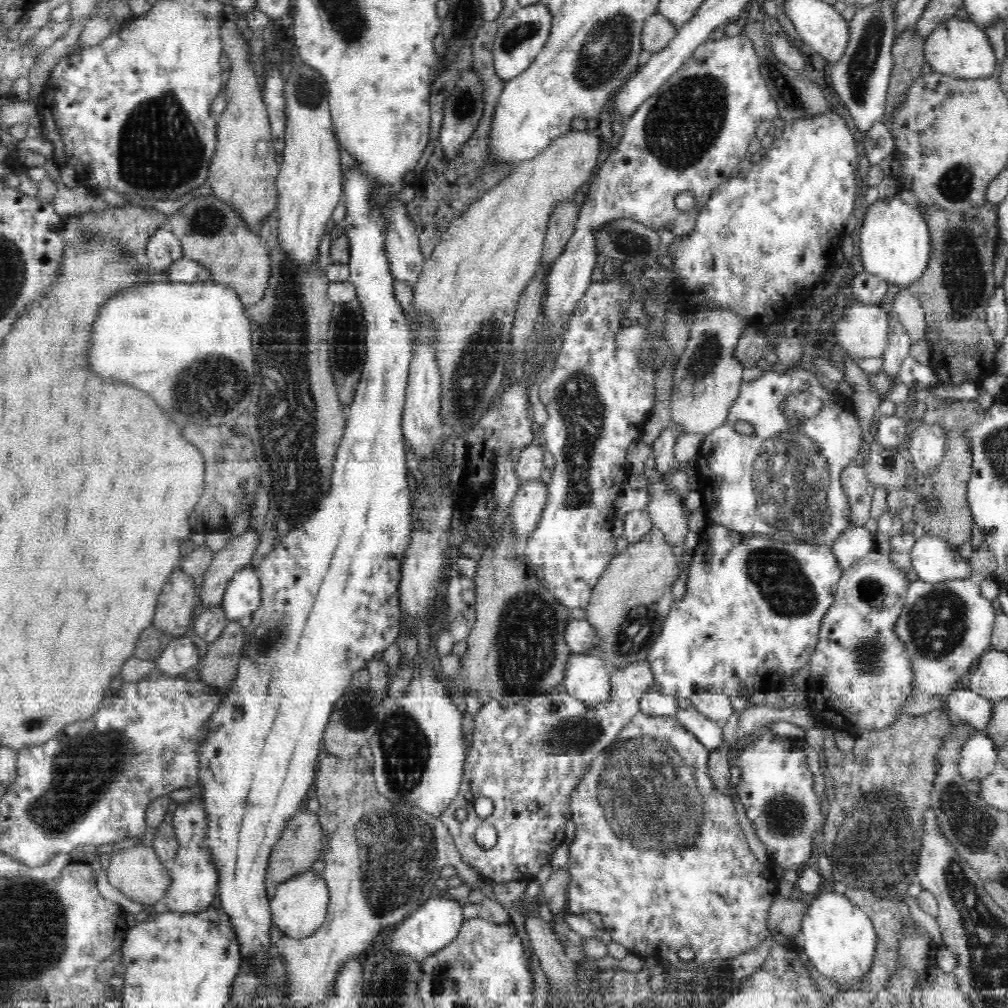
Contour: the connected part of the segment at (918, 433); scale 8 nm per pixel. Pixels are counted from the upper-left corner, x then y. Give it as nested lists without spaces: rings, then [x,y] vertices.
[[[922,425],[913,431],[907,456],[911,456],[917,474],[931,476],[937,473],[945,442],[945,430],[940,425]]]

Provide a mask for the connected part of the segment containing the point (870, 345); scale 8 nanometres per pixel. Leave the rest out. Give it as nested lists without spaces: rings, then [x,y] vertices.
[[[850,300],[841,314],[840,320],[832,328],[834,342],[840,348],[844,348],[844,352],[849,355],[849,359],[881,358],[883,357],[883,352],[888,348],[889,321],[891,318],[887,313],[887,309],[881,306]]]

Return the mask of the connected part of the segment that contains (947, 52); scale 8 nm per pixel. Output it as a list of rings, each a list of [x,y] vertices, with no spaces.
[[[956,16],[949,17],[927,36],[923,51],[925,61],[933,71],[950,74],[956,78],[986,78],[995,71],[998,62],[986,31],[968,19],[961,20]]]

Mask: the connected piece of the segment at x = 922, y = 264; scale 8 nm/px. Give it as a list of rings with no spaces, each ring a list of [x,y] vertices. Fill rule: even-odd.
[[[898,195],[884,200],[879,198],[867,208],[863,220],[860,228],[860,257],[862,257],[864,271],[879,276],[887,283],[897,285],[900,288],[907,288],[908,284],[923,276],[930,265],[933,252],[931,230],[918,207],[912,207]]]

